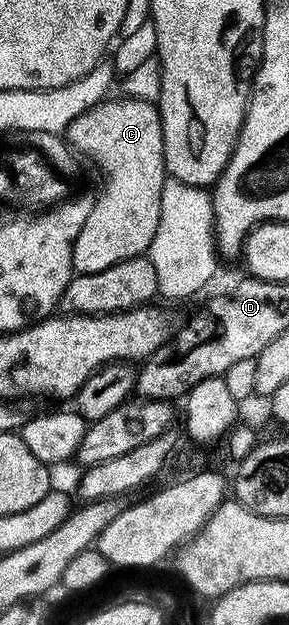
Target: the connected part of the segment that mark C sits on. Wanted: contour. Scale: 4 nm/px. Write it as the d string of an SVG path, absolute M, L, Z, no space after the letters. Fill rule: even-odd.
M118 96L119 98L112 100L107 98L100 103L97 103L89 110L81 113L79 117L75 117L73 121L67 126L65 131L66 141L80 154L85 154L89 159L93 160L96 166L105 174L103 180L103 188L100 194L96 195L93 211L89 212L88 219L85 220L85 225L77 234L77 240L74 241L73 248L73 266L75 273L78 274L92 274L93 272L104 271L105 268L112 267L113 264L124 262L129 258L136 258L144 255L151 246L153 236L156 235L157 226L160 224L160 210L161 210L161 191L167 181L169 175L167 173L167 166L164 164L164 134L161 128L161 120L158 107L147 100L130 98L126 96Z

